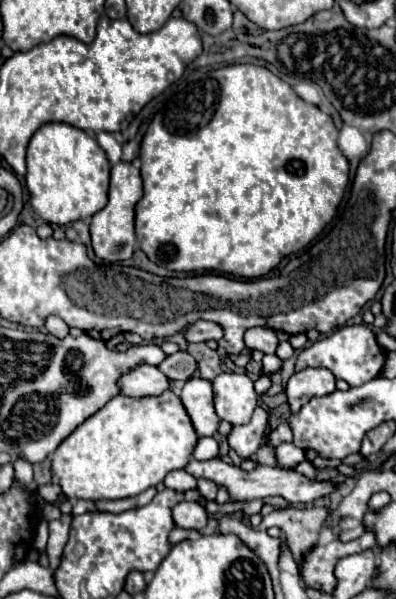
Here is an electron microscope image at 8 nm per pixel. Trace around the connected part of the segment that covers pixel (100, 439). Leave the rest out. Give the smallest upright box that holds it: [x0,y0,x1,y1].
[52,389,198,501]

